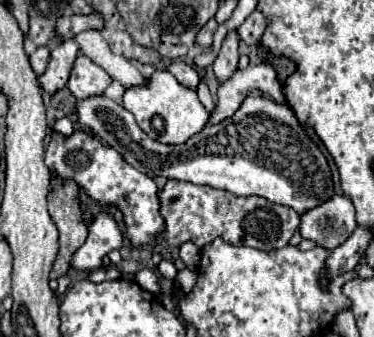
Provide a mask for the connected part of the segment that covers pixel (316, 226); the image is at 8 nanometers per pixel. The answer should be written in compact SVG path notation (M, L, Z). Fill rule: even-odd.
M333 196L325 204L301 216L299 232L303 238L315 240L323 248L335 248L357 228L355 208L347 196Z

